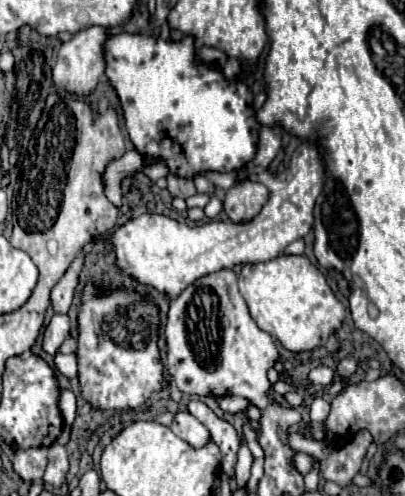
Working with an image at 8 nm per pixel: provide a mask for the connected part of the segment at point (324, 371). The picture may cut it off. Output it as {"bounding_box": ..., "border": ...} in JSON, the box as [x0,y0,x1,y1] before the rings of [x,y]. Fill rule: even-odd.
{"bounding_box":[308,365,336,387],"border":[[[318,365],[314,367],[310,373],[308,373],[308,381],[312,385],[322,385],[322,387],[328,387],[332,383],[332,379],[336,377],[336,373],[324,365]]]}

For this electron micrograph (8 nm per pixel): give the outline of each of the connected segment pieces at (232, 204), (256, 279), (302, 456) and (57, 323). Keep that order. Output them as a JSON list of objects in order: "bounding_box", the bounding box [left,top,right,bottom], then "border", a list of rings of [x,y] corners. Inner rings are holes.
[{"bounding_box":[224,181,268,221],"border":[[[240,181],[234,183],[226,191],[224,211],[232,221],[250,221],[254,215],[260,213],[264,203],[268,201],[268,189],[256,181]]]},{"bounding_box":[238,253,346,353],"border":[[[282,253],[266,263],[246,263],[238,275],[238,287],[256,325],[294,353],[326,345],[330,333],[340,329],[346,315],[324,273],[306,255]]]},{"bounding_box":[292,453,314,475],"border":[[[296,453],[292,461],[294,461],[294,467],[296,467],[302,475],[306,475],[306,473],[310,471],[310,467],[312,467],[314,457],[310,457],[310,455],[306,455],[306,453]]]},{"bounding_box":[44,313,72,355],"border":[[[56,313],[44,331],[44,351],[54,355],[62,345],[62,341],[70,335],[70,327],[72,327],[70,317]]]}]

